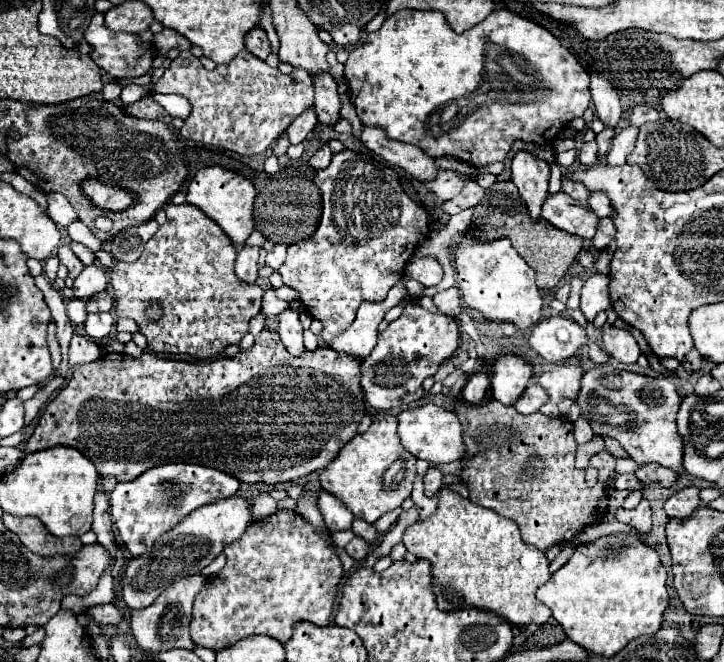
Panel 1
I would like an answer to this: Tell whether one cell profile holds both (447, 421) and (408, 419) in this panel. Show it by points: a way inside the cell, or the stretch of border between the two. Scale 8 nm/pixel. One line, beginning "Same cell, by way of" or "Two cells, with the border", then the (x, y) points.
Same cell, by way of (419, 413)

